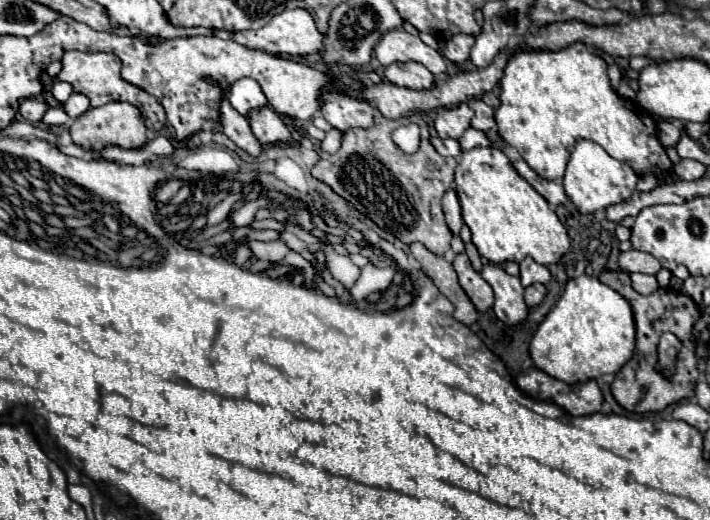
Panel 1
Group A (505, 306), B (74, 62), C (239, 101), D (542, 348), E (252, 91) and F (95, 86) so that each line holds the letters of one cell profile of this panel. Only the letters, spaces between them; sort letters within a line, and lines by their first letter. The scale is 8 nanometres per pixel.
A
B F
C E
D

